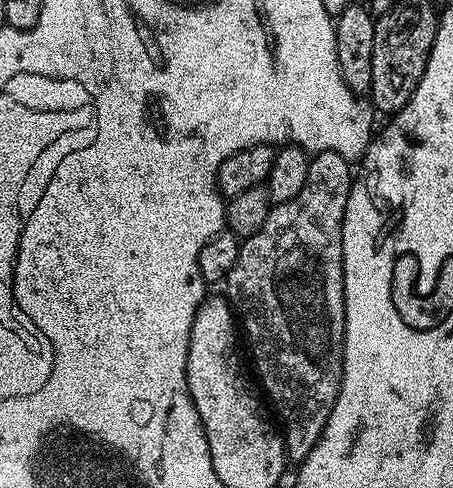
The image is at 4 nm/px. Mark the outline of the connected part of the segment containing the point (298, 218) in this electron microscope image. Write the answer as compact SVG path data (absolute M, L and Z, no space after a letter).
M317 152L311 158L304 189L300 189L292 201L273 204L268 221L264 221L264 225L260 225L252 237L241 240L240 257L236 257L232 273L228 273L224 280L224 294L236 312L245 342L246 339L250 342L250 355L262 378L261 390L270 394L282 418L286 457L290 461L306 459L308 453L312 453L312 445L320 441L328 413L332 413L332 405L336 405L342 380L342 346L346 324L342 222L352 182L350 167L351 164L340 157L340 153Z

